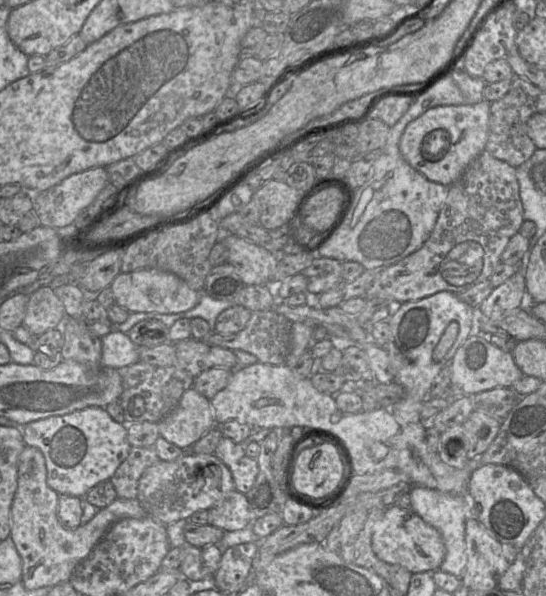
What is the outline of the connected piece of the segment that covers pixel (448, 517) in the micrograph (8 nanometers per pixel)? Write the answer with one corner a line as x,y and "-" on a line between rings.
412,486
409,492
412,511
435,528
445,545
445,556
439,570
461,578
466,566
465,527
468,519
468,490
466,495
453,495
423,486

